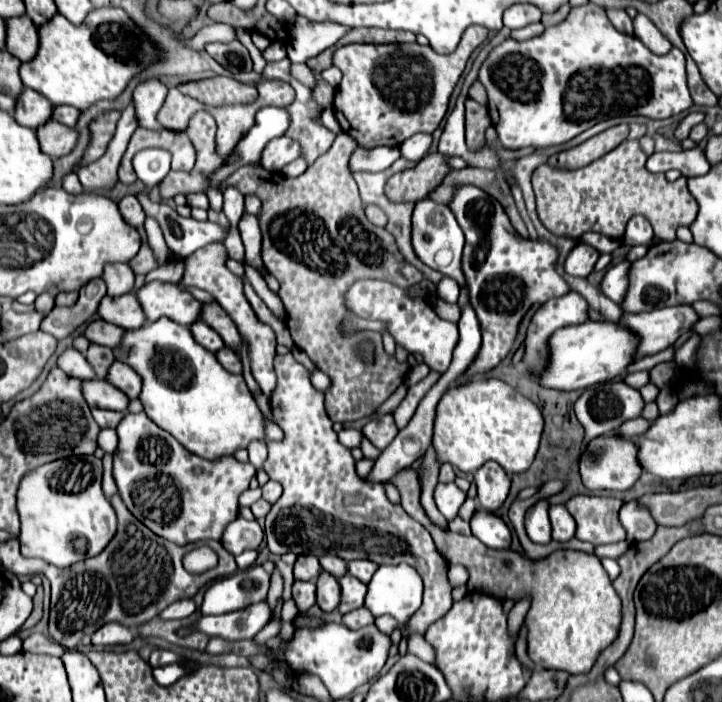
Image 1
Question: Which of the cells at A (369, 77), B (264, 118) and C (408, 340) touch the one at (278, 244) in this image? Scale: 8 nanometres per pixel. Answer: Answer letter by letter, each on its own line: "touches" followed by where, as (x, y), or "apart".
A: touches (352, 136)
B: touches (238, 168)
C: touches (352, 285)

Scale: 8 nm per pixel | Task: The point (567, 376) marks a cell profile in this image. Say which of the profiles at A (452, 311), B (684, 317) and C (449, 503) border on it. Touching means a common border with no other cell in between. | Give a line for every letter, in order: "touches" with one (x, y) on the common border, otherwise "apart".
A: apart
B: touches (632, 332)
C: apart

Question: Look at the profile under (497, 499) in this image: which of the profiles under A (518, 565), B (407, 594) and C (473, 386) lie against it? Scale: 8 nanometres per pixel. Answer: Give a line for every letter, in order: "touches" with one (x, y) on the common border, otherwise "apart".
A: apart
B: apart
C: touches (497, 463)

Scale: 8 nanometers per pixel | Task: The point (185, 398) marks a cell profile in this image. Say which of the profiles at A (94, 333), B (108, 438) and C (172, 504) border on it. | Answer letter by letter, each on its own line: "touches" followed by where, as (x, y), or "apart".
A: touches (120, 340)
B: apart
C: touches (181, 443)

